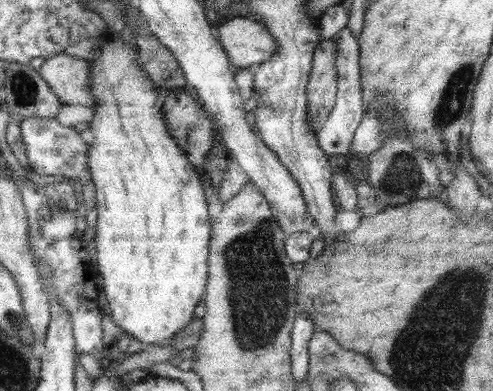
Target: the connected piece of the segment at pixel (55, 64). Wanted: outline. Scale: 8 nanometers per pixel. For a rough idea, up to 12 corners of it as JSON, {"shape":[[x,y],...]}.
{"shape":[[60,54],[39,73],[62,104],[94,107],[90,66]]}

